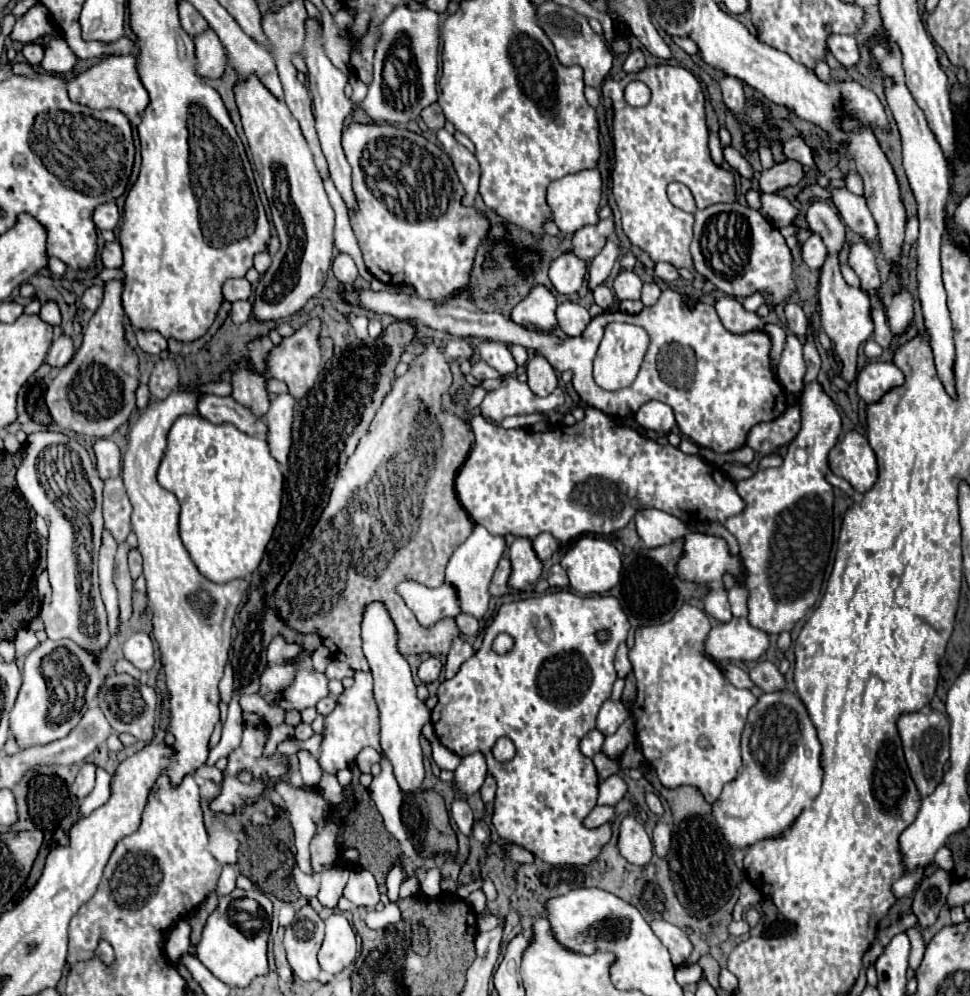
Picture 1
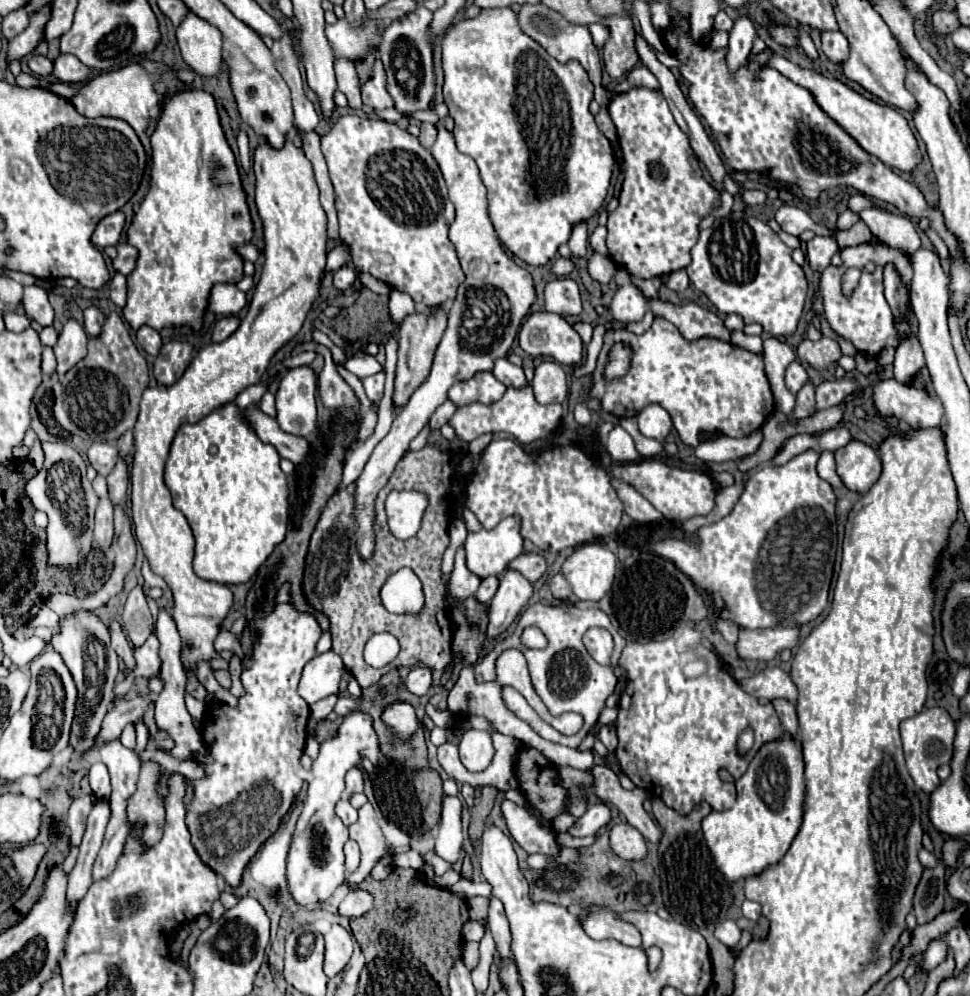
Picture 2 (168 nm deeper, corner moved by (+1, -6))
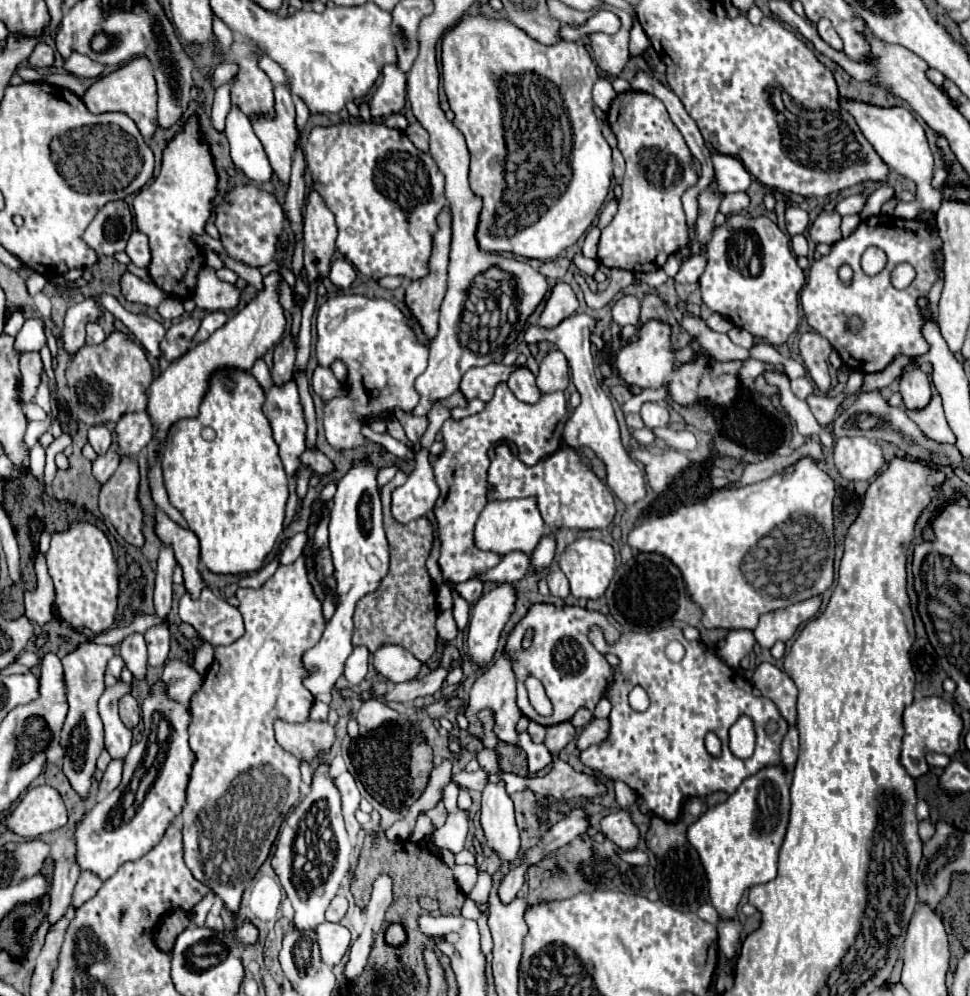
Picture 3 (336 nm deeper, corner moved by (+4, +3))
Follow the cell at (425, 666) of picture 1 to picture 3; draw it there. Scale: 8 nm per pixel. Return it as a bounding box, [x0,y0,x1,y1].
[373,645,421,683]

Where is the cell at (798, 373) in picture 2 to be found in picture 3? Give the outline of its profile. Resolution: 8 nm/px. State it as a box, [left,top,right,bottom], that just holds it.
[791,377,815,399]

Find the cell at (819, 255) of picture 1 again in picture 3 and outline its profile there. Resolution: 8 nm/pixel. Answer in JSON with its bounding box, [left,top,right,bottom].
[809,213,841,245]

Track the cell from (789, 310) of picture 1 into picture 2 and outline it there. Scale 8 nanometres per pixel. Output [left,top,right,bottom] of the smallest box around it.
[796,336,842,370]

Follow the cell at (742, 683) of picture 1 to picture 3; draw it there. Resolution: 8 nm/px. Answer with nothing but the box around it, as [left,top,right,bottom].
[751,661,797,725]

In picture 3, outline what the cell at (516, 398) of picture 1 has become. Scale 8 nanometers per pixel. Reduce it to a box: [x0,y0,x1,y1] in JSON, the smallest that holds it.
[433,383,567,583]

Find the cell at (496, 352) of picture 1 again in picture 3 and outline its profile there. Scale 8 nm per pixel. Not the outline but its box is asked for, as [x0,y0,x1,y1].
[507,367,541,403]

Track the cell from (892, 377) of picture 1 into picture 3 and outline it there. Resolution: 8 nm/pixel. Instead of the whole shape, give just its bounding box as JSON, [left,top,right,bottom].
[907,395,953,443]

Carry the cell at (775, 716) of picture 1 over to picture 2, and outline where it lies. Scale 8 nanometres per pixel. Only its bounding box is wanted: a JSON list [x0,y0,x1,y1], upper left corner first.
[702,734,804,884]

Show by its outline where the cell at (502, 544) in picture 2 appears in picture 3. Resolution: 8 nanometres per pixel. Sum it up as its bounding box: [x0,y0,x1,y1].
[475,497,547,555]

